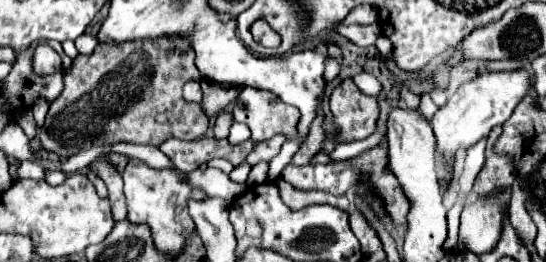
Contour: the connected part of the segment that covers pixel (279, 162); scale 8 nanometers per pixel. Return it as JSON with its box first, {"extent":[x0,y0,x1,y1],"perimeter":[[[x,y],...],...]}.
{"extent":[268,140,300,182],"perimeter":[[[290,140],[290,142],[284,142],[284,146],[282,146],[282,150],[280,150],[280,154],[270,162],[270,170],[268,170],[268,182],[276,182],[278,180],[278,176],[280,176],[280,172],[282,172],[282,168],[292,160],[292,156],[294,156],[294,152],[300,148],[300,144],[296,144],[294,140]]]}

